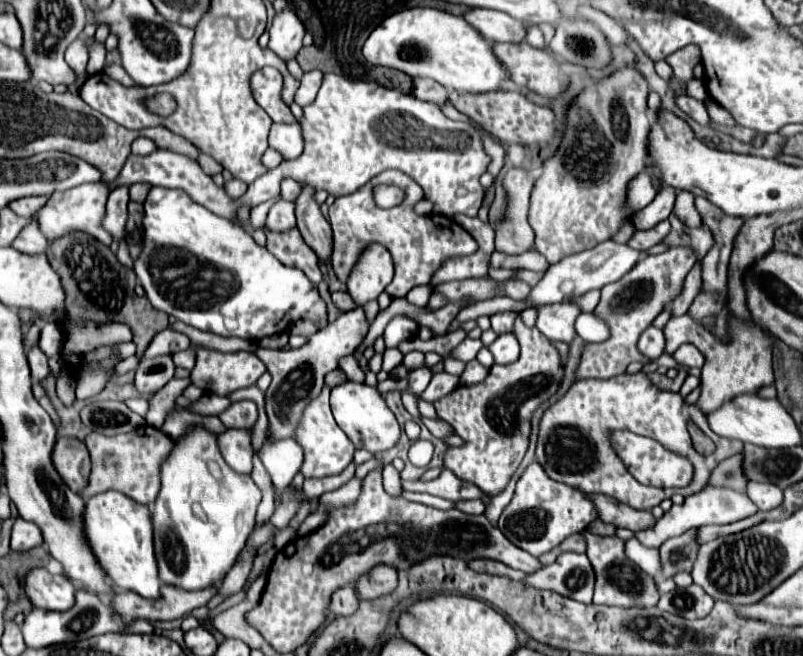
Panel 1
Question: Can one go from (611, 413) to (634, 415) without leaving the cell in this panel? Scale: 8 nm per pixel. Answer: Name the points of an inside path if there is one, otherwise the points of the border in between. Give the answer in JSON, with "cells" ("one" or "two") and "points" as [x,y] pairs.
{"cells":"one","points":[[615,424]]}

